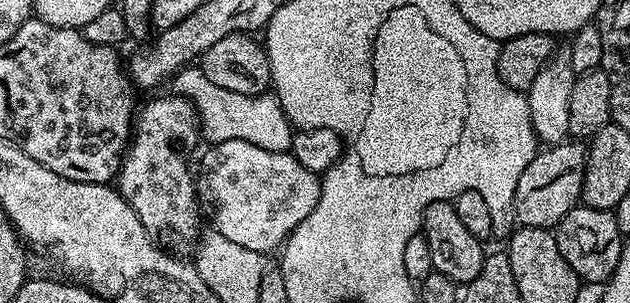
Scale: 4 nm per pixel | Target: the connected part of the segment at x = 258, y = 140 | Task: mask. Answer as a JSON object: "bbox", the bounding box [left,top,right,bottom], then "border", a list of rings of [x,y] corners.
{"bbox":[172,66,295,152],"border":[[[187,66],[172,77],[173,95],[183,96],[193,104],[198,112],[200,132],[207,136],[210,144],[219,144],[229,140],[250,142],[252,146],[260,146],[260,150],[273,152],[290,152],[290,141],[294,139],[295,129],[290,119],[284,114],[277,96],[263,94],[232,94],[232,90],[220,90],[220,86],[212,86],[202,73],[201,67]]]}

